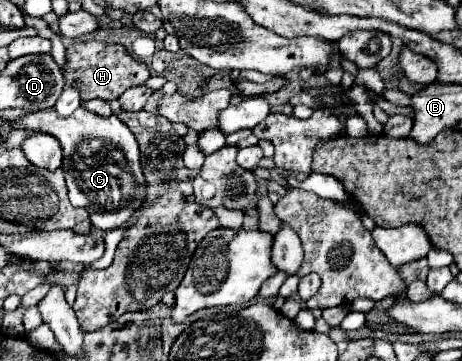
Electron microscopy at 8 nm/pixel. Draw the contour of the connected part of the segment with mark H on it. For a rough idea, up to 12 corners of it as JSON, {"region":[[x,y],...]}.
{"region":[[76,43],[66,83],[82,99],[118,99],[150,67],[122,45]]}

